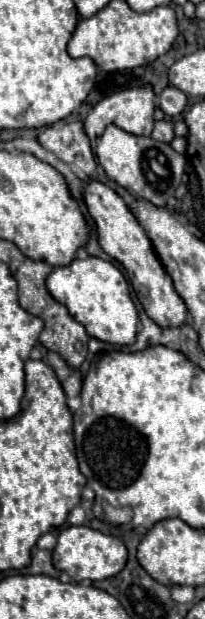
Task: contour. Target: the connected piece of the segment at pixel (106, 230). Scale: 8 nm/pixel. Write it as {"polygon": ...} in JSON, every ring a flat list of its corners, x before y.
{"polygon":[[87,180,85,182,83,200,85,200,89,216,93,218,95,226,97,226,99,246,111,258,121,262,121,266,127,270,127,276,129,276,129,280,133,284,133,290,135,290,141,306,143,306,143,310,147,312,147,316,151,320,155,320,159,326,163,326,163,328,183,324,187,320,185,302,175,292,171,276,167,276,163,264,159,262,159,258,157,258,157,254,153,250,153,244,151,244,147,232,139,224,139,220,135,218,131,208,125,204,125,200,121,196,117,196,109,186,105,186,105,184,97,182,97,180]]}

